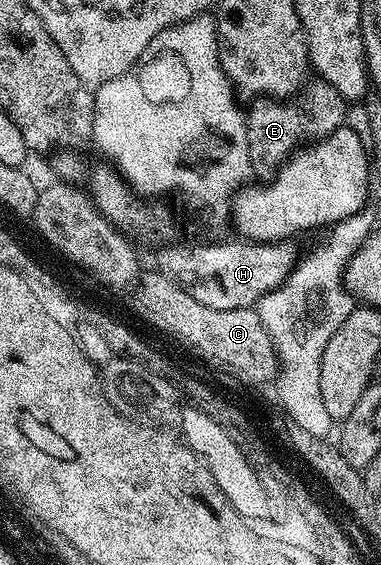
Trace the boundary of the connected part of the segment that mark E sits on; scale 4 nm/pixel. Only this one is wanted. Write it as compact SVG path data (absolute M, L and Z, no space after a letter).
M319 77L314 78L314 83L313 80L306 82L303 90L296 96L295 102L297 107L292 107L292 102L289 101L258 97L248 104L245 120L247 149L249 165L254 176L276 176L278 169L288 161L290 155L337 131L346 122L347 101Z

